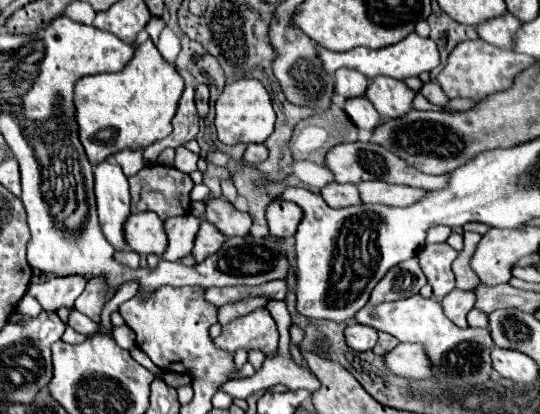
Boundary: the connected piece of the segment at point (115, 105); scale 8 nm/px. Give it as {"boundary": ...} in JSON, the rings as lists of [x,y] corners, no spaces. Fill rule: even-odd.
{"boundary":[[[150,38],[136,48],[134,58],[120,72],[84,76],[76,84],[76,116],[80,124],[80,138],[86,148],[88,160],[92,164],[98,164],[100,160],[110,158],[122,148],[146,148],[154,140],[162,140],[162,136],[168,136],[170,120],[174,118],[182,90],[184,90],[184,78],[178,74],[174,64],[162,58],[162,54],[158,52],[158,48]]]}

